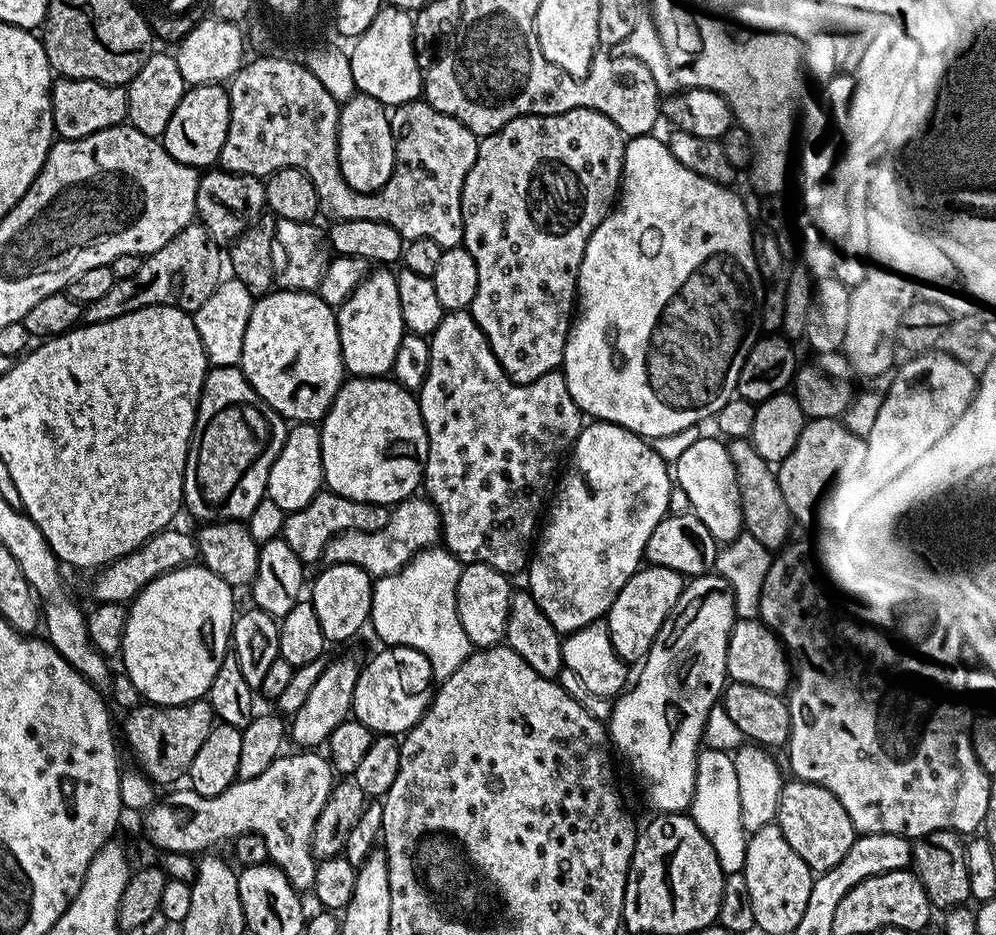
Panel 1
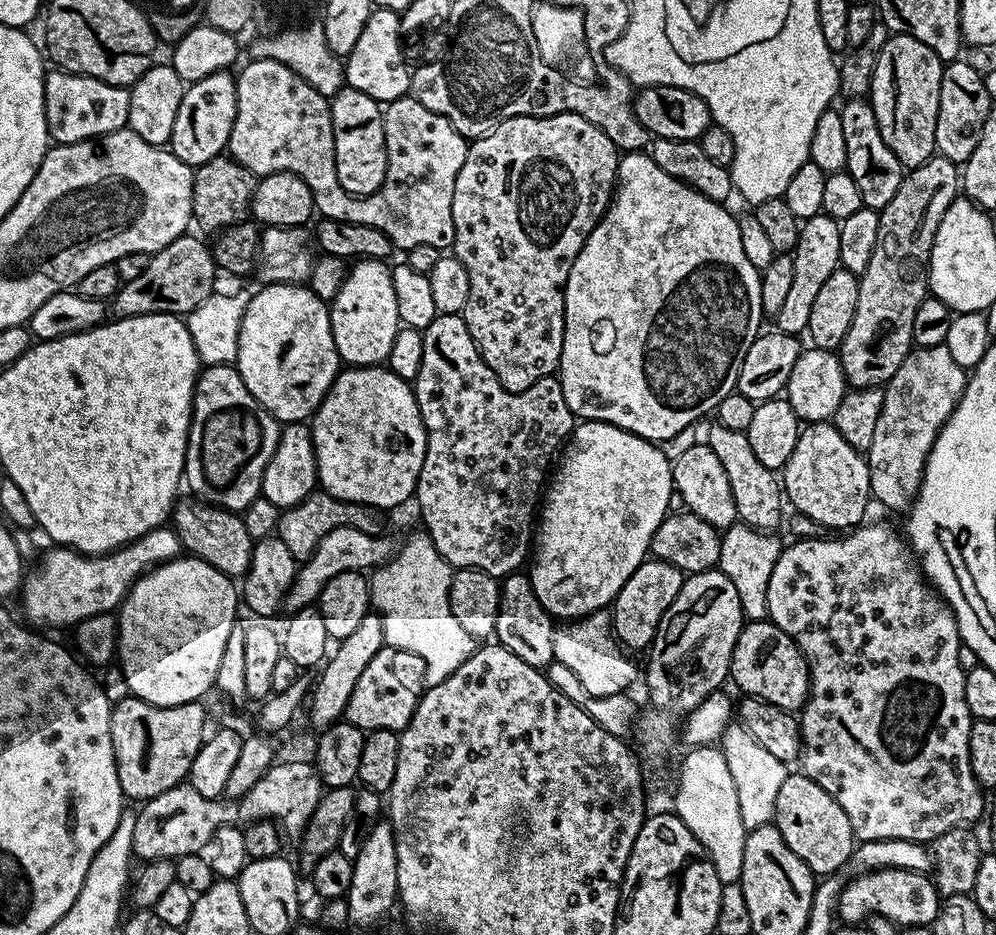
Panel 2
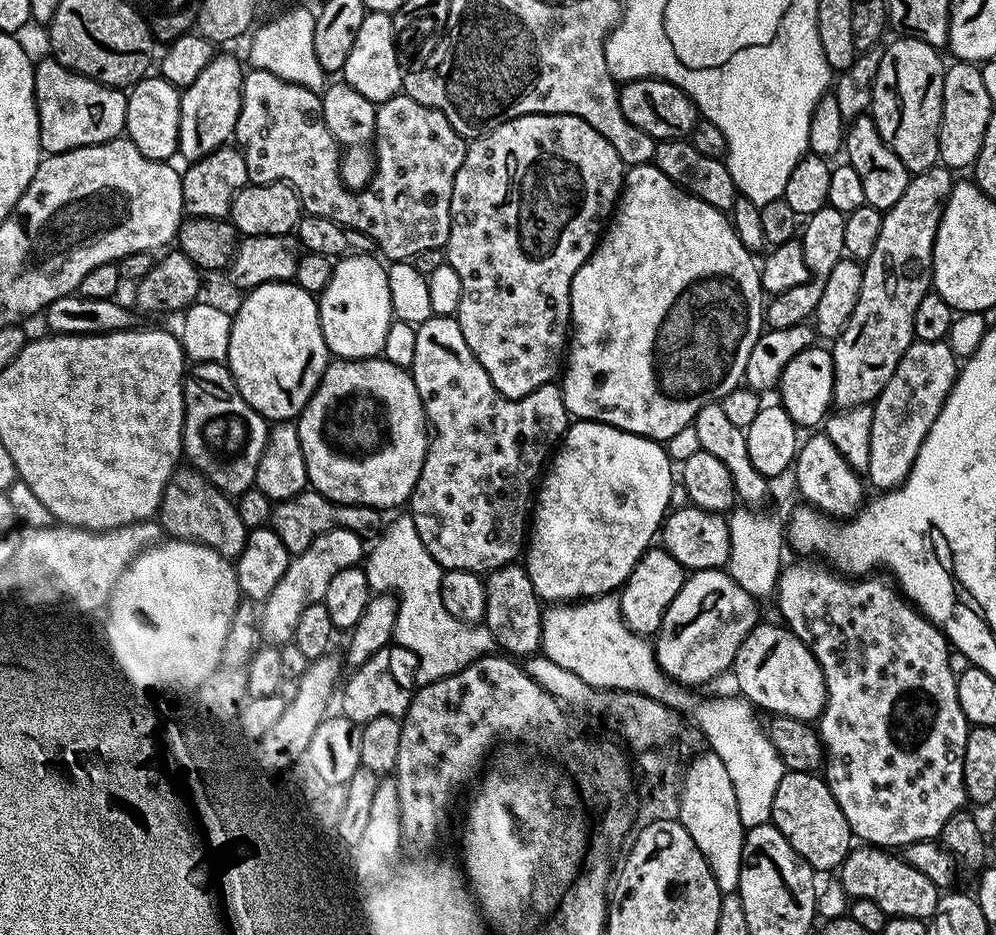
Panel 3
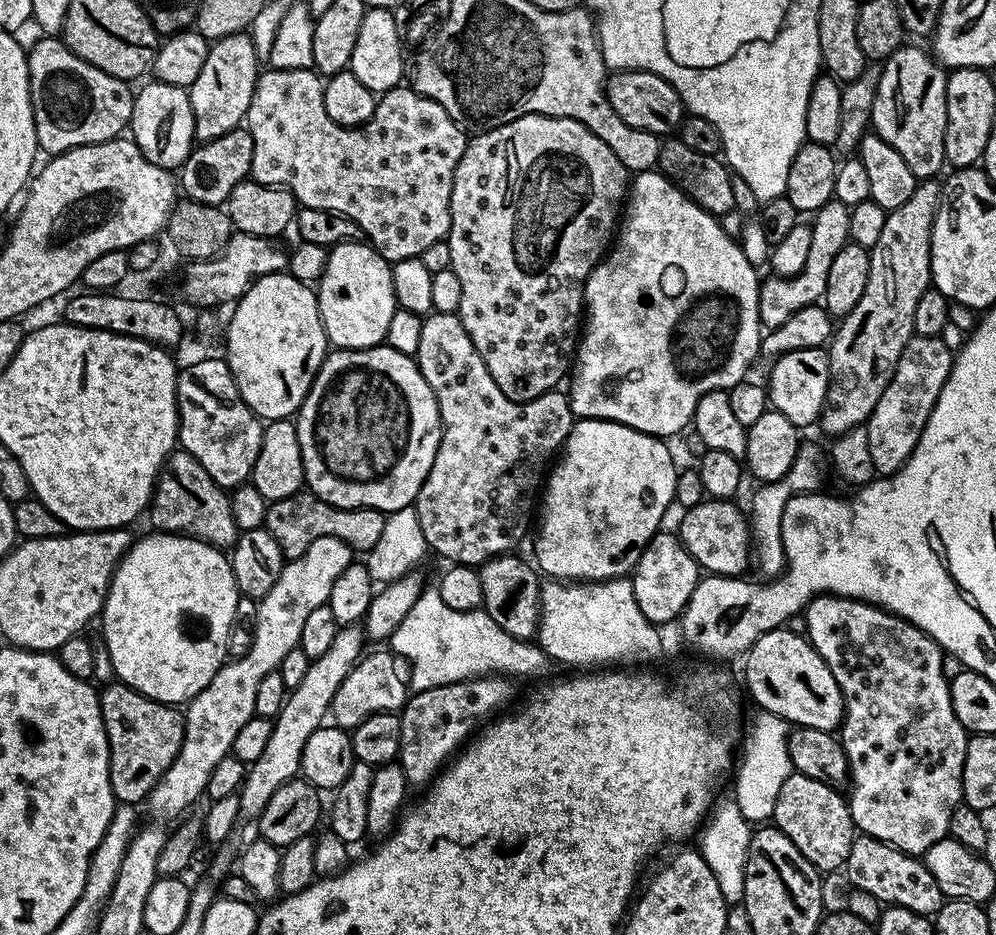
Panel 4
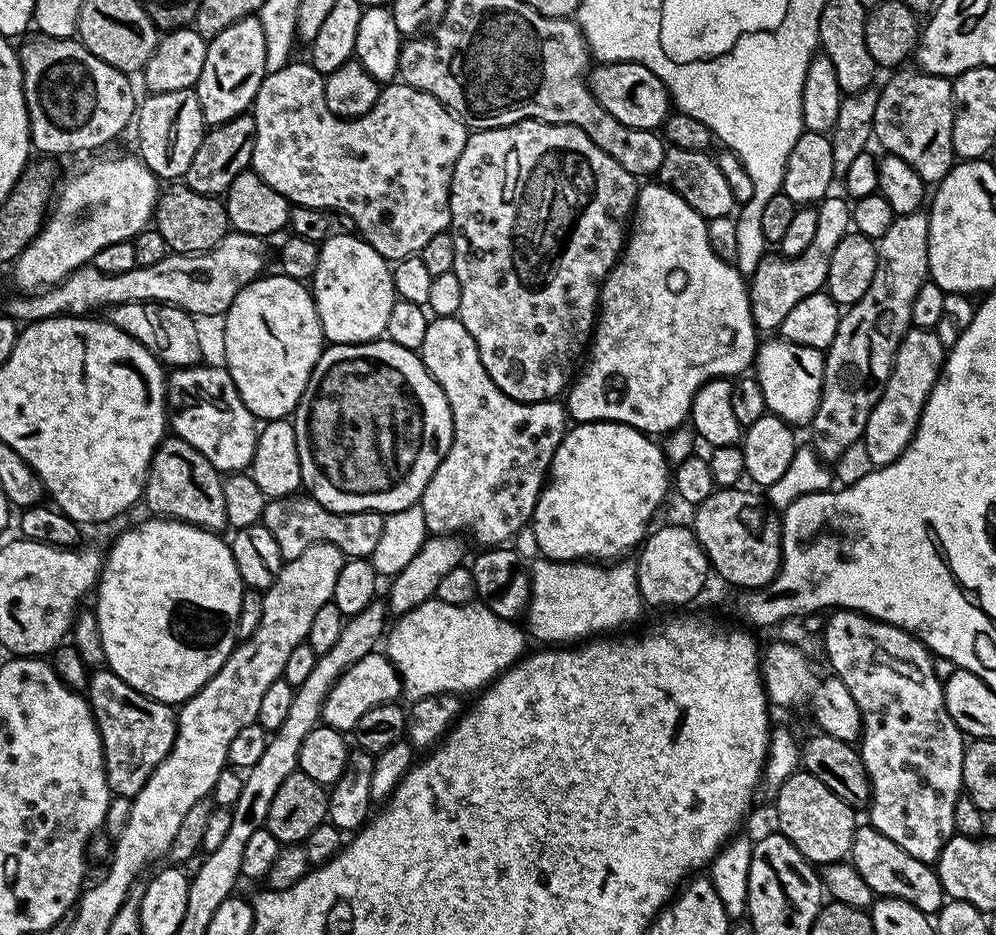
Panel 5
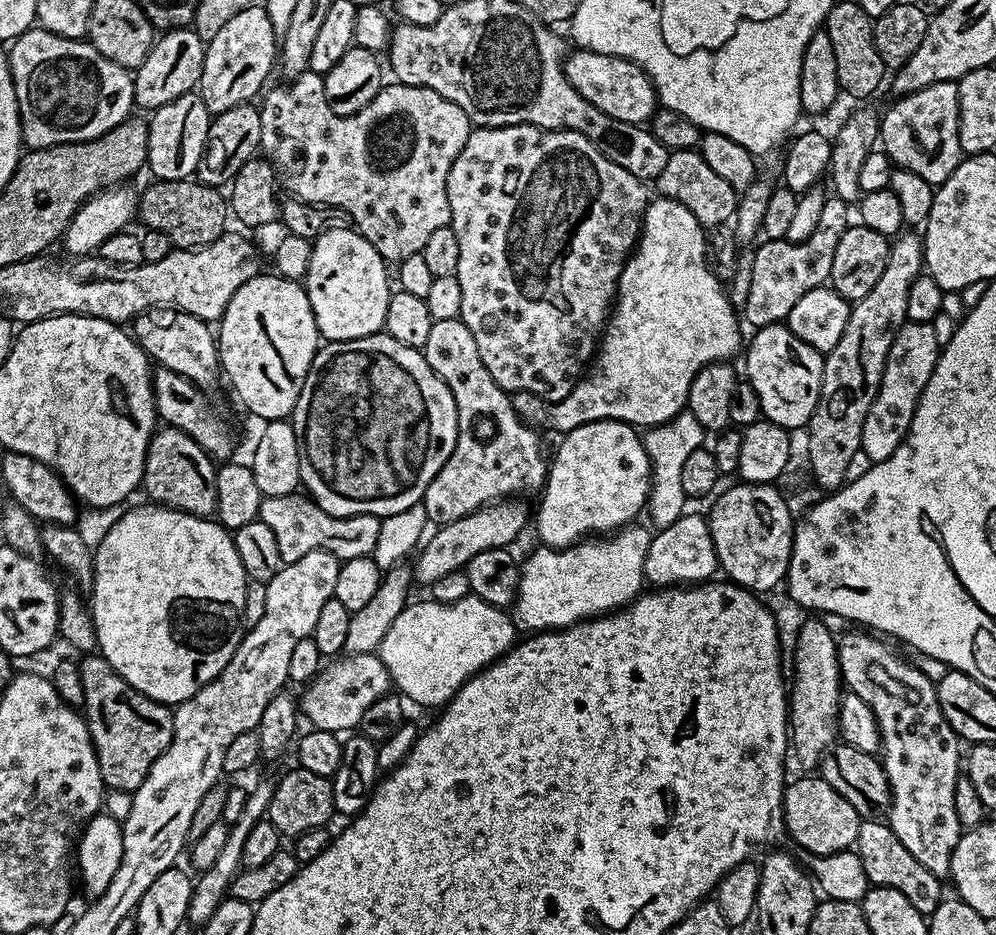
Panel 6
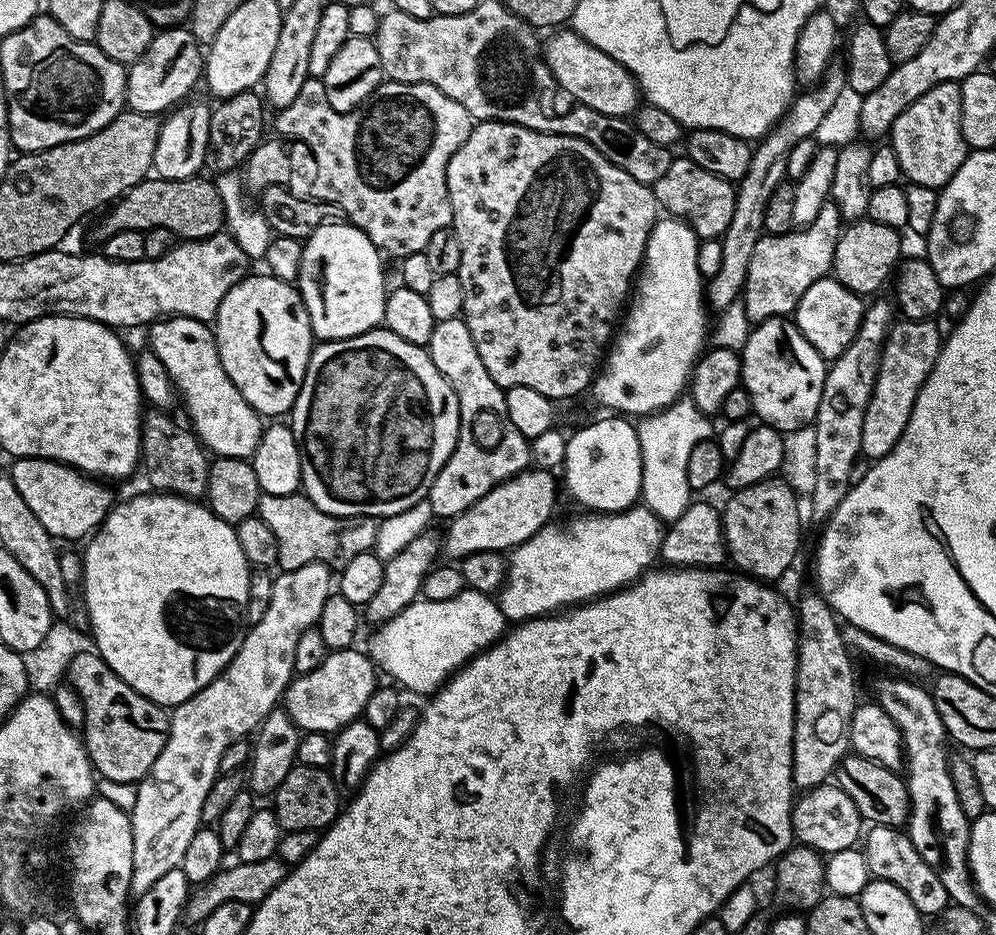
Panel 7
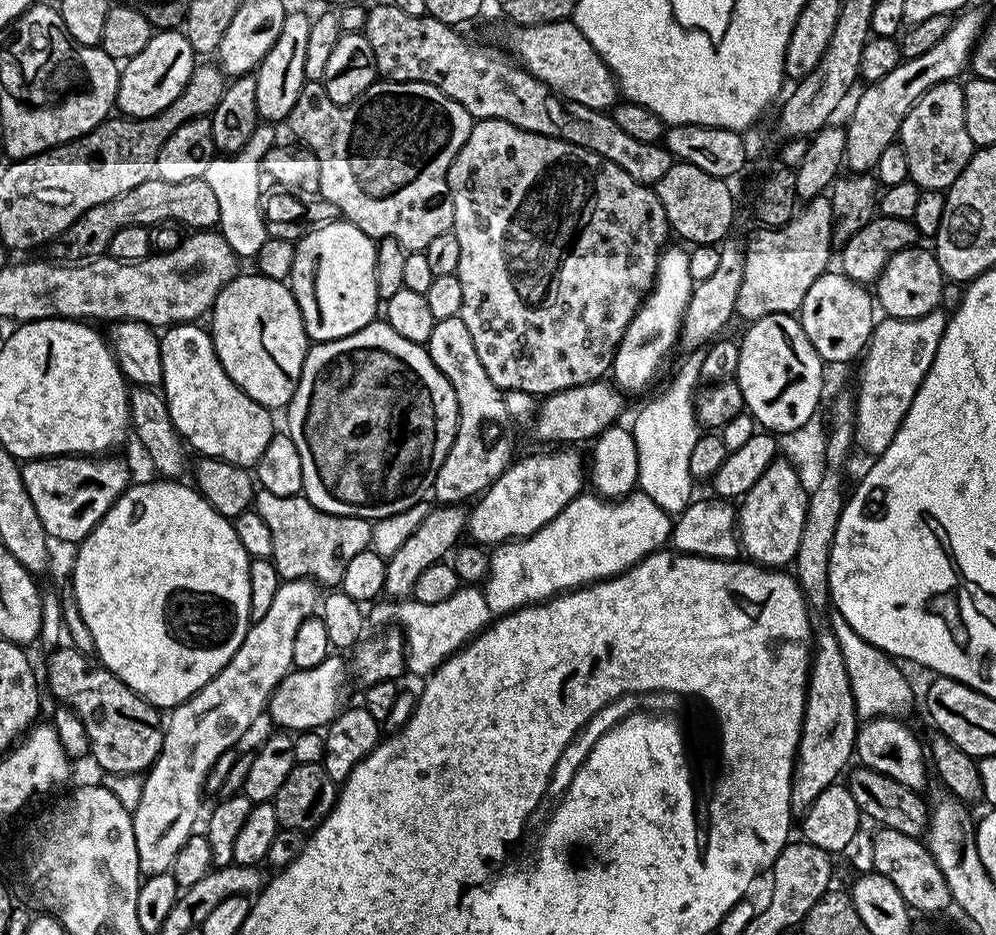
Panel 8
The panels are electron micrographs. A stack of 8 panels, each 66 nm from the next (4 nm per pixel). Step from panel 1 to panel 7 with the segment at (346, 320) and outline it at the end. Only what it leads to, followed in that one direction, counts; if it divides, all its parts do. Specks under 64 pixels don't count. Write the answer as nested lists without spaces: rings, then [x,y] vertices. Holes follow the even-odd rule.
[[[350,222],[318,226],[304,241],[298,287],[317,341],[345,340],[381,327],[386,287],[380,259],[380,249]]]

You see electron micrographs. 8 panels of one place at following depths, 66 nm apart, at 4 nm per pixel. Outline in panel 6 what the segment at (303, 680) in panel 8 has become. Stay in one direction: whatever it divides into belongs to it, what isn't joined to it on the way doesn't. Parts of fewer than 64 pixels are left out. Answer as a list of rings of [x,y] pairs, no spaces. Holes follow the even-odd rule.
[[[370,652],[344,654],[329,664],[332,664],[329,668],[328,665],[321,667],[320,673],[303,689],[304,697],[299,697],[298,708],[313,729],[344,734],[359,725],[362,714],[366,714],[366,706],[389,695],[390,679],[379,655]]]

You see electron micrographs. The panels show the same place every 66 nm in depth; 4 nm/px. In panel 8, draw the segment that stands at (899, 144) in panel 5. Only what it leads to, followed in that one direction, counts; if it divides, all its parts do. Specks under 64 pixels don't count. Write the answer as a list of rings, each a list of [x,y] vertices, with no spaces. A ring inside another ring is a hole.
[[[956,80],[935,84],[906,114],[898,143],[906,150],[908,174],[920,189],[947,190],[970,162],[974,145],[966,130],[964,86]]]

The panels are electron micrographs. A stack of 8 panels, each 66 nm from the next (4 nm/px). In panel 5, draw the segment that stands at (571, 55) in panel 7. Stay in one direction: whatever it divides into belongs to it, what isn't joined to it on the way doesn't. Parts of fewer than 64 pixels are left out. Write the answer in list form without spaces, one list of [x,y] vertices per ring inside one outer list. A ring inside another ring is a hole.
[[[629,60],[617,64],[600,62],[587,73],[586,79],[589,90],[594,94],[594,98],[598,98],[602,110],[614,114],[614,118],[618,118],[622,126],[634,126],[647,132],[660,130],[663,129],[669,113],[673,111],[672,97],[668,95],[662,78],[658,78],[654,70],[646,70],[646,66],[638,62]]]

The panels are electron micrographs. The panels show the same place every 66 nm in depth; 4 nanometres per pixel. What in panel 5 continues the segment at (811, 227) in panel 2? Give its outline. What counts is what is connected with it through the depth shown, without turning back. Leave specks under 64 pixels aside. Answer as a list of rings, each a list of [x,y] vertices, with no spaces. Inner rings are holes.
[[[829,194],[819,201],[816,213],[818,214],[818,230],[814,230],[814,242],[802,250],[797,256],[781,256],[779,254],[765,254],[758,262],[758,268],[750,277],[748,297],[752,321],[761,333],[779,329],[780,324],[802,302],[802,298],[810,298],[810,294],[821,291],[828,283],[830,274],[830,257],[838,242],[848,235],[852,222],[852,209],[849,201],[843,195]]]

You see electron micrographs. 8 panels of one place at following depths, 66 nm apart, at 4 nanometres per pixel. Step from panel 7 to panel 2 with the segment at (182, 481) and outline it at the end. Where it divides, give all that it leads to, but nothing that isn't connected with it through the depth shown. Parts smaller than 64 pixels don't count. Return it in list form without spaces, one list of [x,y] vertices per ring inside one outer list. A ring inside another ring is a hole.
[[[195,498],[187,499],[177,499],[170,517],[171,527],[176,529],[183,551],[198,560],[205,560],[229,578],[243,577],[250,566],[254,543],[252,536],[246,534],[243,519],[225,508],[216,508]]]

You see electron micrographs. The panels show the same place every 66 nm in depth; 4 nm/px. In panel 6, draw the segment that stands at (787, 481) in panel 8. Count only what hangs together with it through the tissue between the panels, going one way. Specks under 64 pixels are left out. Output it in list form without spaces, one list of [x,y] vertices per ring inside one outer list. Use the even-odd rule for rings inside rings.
[[[775,483],[739,487],[721,491],[711,501],[712,509],[706,512],[710,536],[714,538],[716,562],[719,571],[725,572],[731,583],[753,594],[765,594],[779,584],[781,587],[788,575],[794,513],[788,505],[789,497],[780,493]]]

